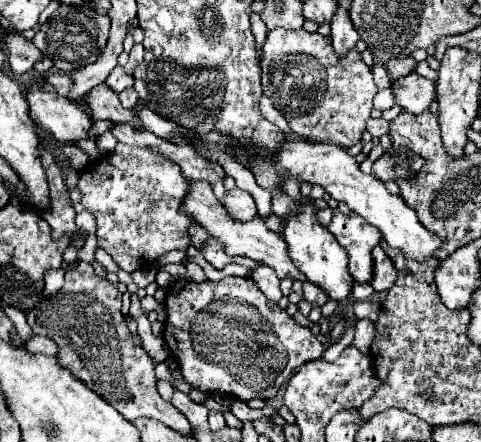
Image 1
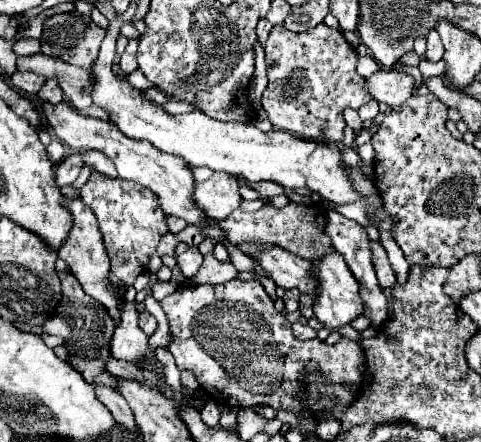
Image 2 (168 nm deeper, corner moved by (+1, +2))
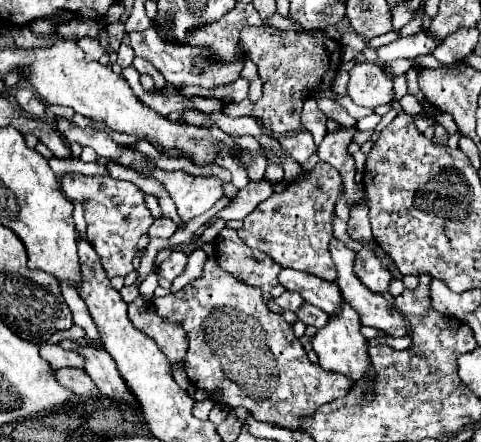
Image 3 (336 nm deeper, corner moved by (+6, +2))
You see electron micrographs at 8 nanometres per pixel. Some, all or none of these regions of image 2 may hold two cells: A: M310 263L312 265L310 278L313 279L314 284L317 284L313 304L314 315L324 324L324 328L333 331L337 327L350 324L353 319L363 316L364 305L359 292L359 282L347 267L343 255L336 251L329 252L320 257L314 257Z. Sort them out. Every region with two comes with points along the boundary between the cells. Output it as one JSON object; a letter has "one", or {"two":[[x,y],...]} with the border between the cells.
{"A":"one"}

